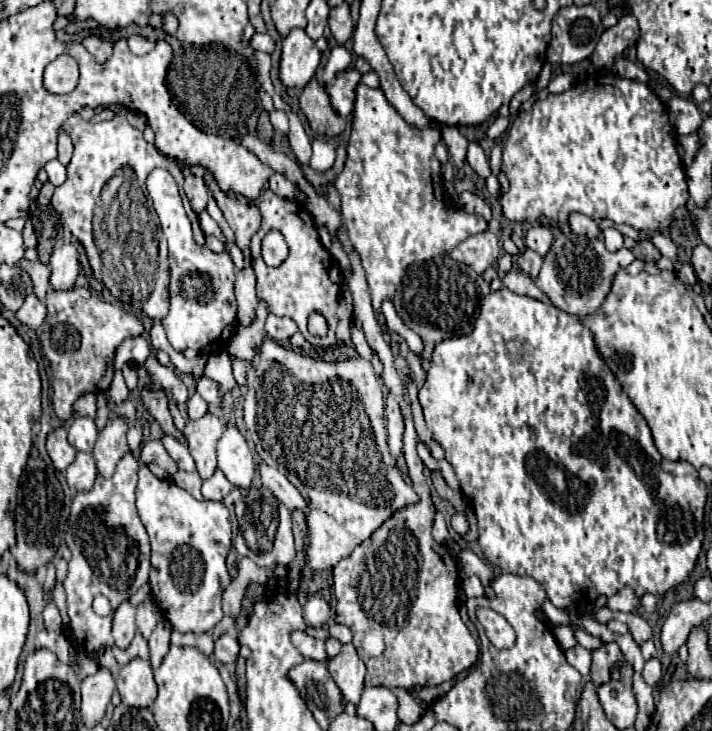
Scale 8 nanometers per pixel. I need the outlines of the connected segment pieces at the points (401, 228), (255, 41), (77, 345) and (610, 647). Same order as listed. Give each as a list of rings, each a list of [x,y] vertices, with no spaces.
[[[364,83],[356,89],[356,107],[354,107],[354,121],[352,121],[352,133],[348,141],[348,159],[342,169],[342,173],[336,177],[334,185],[342,199],[342,221],[346,225],[350,243],[358,251],[362,259],[362,267],[366,271],[366,279],[372,293],[372,307],[380,321],[380,331],[384,341],[390,345],[394,355],[394,367],[404,383],[404,403],[408,405],[406,397],[406,385],[410,381],[410,369],[406,359],[400,355],[396,341],[390,339],[386,327],[382,325],[382,303],[392,301],[396,287],[400,287],[400,281],[404,279],[404,273],[408,265],[430,261],[432,257],[450,253],[458,243],[468,239],[474,233],[482,233],[488,229],[488,221],[482,215],[466,213],[464,209],[450,207],[444,201],[442,193],[442,175],[440,175],[440,163],[434,157],[434,145],[440,141],[440,131],[436,129],[416,129],[414,125],[408,125],[392,105],[388,105],[388,99],[380,89],[370,89]]]
[[[254,33],[254,37],[250,39],[250,45],[254,49],[258,49],[258,51],[268,53],[268,55],[272,55],[274,53],[274,47],[276,47],[274,39],[270,37],[270,33]]]
[[[88,287],[68,291],[50,289],[46,295],[48,317],[36,331],[42,351],[52,367],[52,407],[60,419],[72,417],[72,403],[82,393],[102,393],[114,377],[114,353],[118,345],[146,331],[140,315],[92,295]]]
[[[604,643],[598,651],[592,651],[592,671],[590,679],[596,685],[604,685],[604,681],[612,681],[612,671],[626,665],[626,657],[616,643]]]

